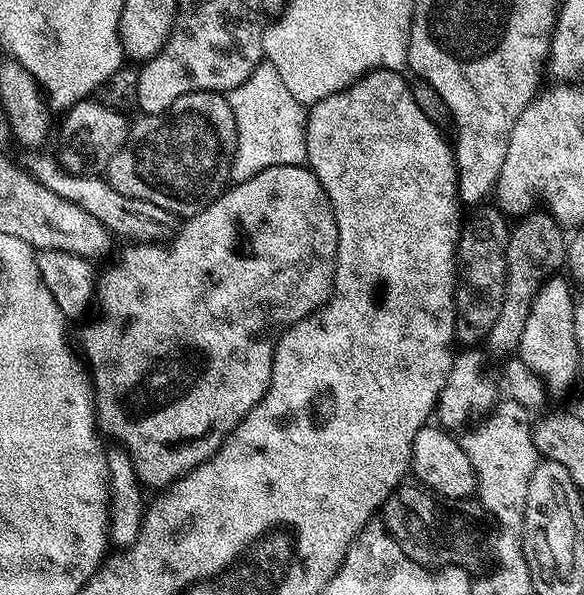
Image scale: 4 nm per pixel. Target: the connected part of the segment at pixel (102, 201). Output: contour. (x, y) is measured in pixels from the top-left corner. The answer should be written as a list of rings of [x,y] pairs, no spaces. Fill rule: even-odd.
[[[28,152],[22,161],[26,170],[37,182],[54,192],[54,196],[60,196],[62,200],[68,200],[70,204],[77,205],[82,212],[88,212],[94,216],[104,227],[109,235],[120,238],[128,238],[129,243],[158,242],[169,237],[173,229],[174,216],[169,210],[158,208],[158,204],[150,204],[146,200],[138,200],[134,196],[122,196],[118,188],[110,185],[107,177],[94,174],[72,174],[60,165],[55,157],[44,152]]]

